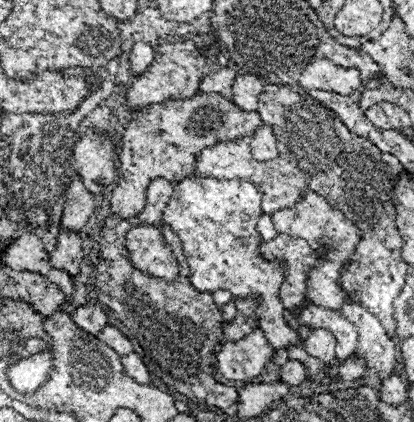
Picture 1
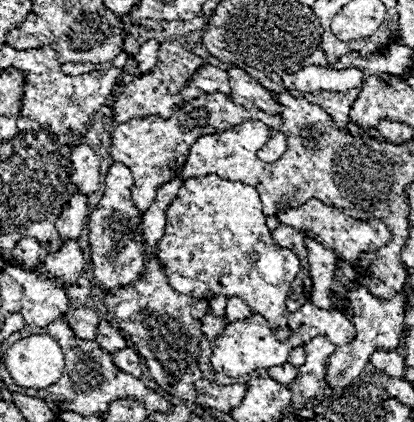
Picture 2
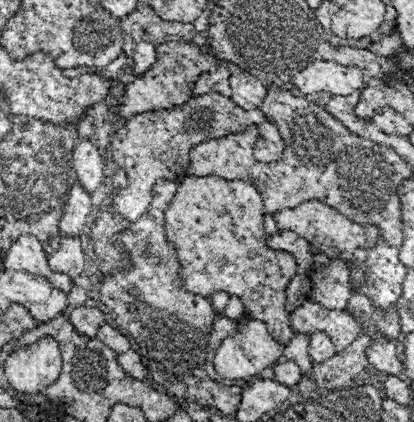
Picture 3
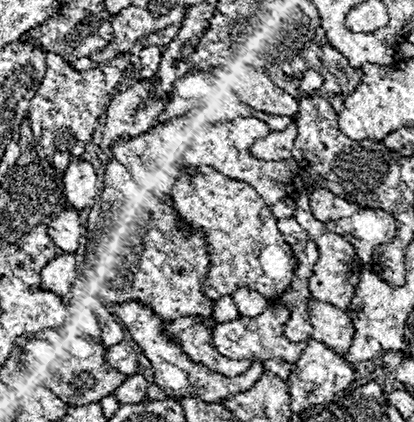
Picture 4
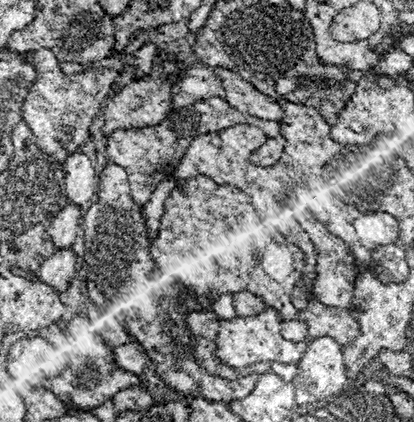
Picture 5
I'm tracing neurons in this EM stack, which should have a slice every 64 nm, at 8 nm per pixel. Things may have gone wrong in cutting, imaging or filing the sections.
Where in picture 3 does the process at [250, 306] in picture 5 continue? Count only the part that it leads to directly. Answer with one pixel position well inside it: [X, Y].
[235, 310]

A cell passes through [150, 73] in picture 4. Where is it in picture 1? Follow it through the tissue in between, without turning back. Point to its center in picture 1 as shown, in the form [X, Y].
[143, 55]

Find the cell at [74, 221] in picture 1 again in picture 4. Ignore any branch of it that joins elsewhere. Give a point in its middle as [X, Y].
[66, 230]

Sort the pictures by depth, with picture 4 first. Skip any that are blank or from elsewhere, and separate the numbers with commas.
4, 5, 2, 3, 1

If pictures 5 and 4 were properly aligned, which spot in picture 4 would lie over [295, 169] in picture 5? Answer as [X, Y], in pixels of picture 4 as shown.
[304, 161]

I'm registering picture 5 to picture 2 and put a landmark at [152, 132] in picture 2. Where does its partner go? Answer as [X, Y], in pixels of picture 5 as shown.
[146, 136]

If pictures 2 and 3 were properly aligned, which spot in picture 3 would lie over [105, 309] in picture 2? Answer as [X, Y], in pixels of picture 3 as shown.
[105, 309]

